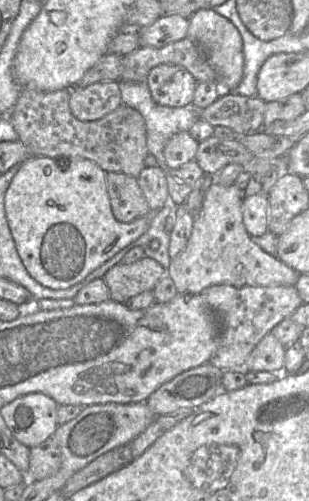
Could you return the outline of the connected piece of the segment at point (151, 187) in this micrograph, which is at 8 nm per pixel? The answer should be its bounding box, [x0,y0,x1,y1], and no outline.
[136,167,169,212]

